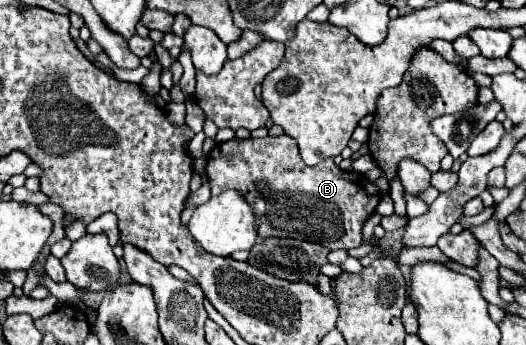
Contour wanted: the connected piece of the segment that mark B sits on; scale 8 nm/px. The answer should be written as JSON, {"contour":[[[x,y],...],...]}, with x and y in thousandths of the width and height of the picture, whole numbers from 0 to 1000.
{"contour":[[[532,391],[532,397],[502,397],[502,403],[437,403],[430,414],[411,414],[411,426],[399,438],[395,449],[395,472],[392,472],[392,507],[403,542],[403,565],[418,565],[430,548],[452,548],[456,559],[464,559],[464,571],[471,577],[471,588],[483,606],[487,623],[487,658],[490,658],[490,687],[506,693],[506,687],[555,687],[555,693],[574,693],[574,699],[593,699],[605,710],[616,710],[620,722],[669,722],[681,716],[688,704],[688,658],[696,646],[696,635],[715,612],[715,594],[722,588],[722,559],[715,559],[715,536],[692,507],[692,501],[677,501],[677,496],[650,496],[646,484],[639,484],[639,472],[631,461],[616,461],[597,484],[578,478],[578,467],[567,449],[567,420],[555,397],[548,391]]]}

